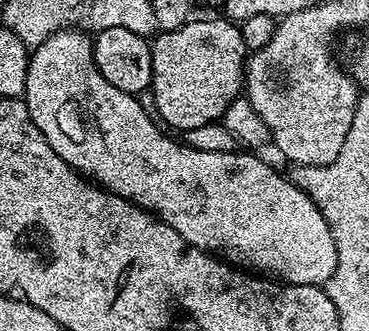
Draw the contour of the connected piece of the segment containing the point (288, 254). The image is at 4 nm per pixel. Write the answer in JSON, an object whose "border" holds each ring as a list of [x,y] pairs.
{"border":[[[82,29],[58,31],[53,33],[53,37],[49,37],[49,41],[45,41],[39,47],[34,48],[27,61],[27,76],[25,77],[25,89],[22,98],[29,109],[29,117],[33,117],[33,125],[37,125],[37,129],[41,129],[45,141],[49,141],[53,153],[57,153],[57,157],[64,159],[72,169],[78,171],[88,180],[94,181],[103,190],[112,191],[113,194],[122,199],[130,199],[132,203],[136,203],[144,211],[149,211],[152,215],[158,217],[165,225],[177,229],[177,233],[181,233],[181,237],[185,237],[185,241],[189,245],[200,247],[202,251],[208,253],[214,253],[240,269],[258,273],[260,276],[281,283],[313,285],[314,287],[326,285],[333,269],[337,269],[337,245],[333,241],[333,233],[329,229],[321,209],[317,209],[317,205],[313,205],[313,201],[307,196],[306,192],[297,189],[297,185],[293,185],[290,178],[283,176],[282,179],[265,160],[258,159],[255,156],[258,154],[244,153],[239,149],[229,153],[201,153],[201,149],[188,147],[186,142],[179,140],[178,143],[177,140],[170,139],[166,135],[168,132],[156,122],[153,116],[145,113],[142,102],[136,96],[125,93],[114,85],[109,85],[109,81],[105,81],[105,77],[101,77],[93,57],[93,39],[88,32]]]}

